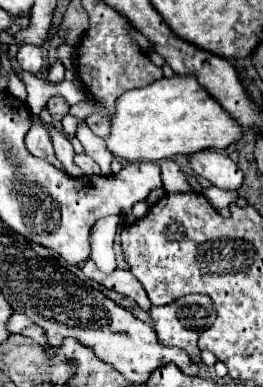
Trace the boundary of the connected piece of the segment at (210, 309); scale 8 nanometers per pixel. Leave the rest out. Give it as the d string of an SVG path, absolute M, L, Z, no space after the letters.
M185 295L185 297L173 301L169 305L153 307L149 315L153 319L155 333L157 333L157 337L159 337L159 341L163 345L185 349L195 363L201 361L201 351L197 347L197 339L207 329L207 321L209 321L209 327L211 327L215 323L215 319L217 319L217 311L215 311L215 305L213 305L211 297L207 297L207 295Z

